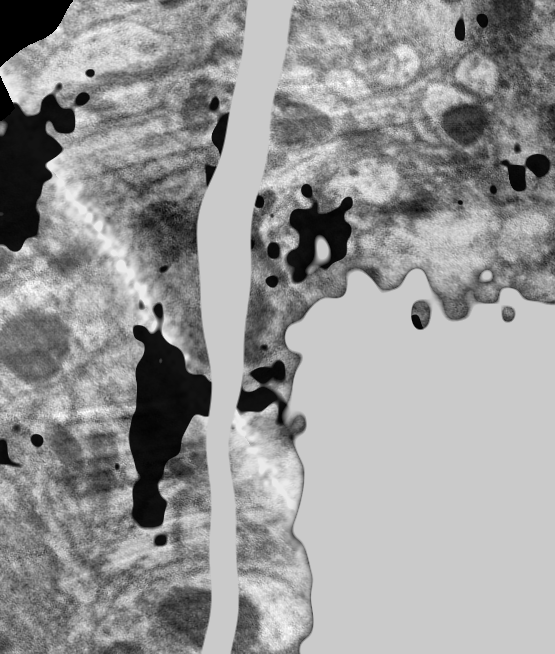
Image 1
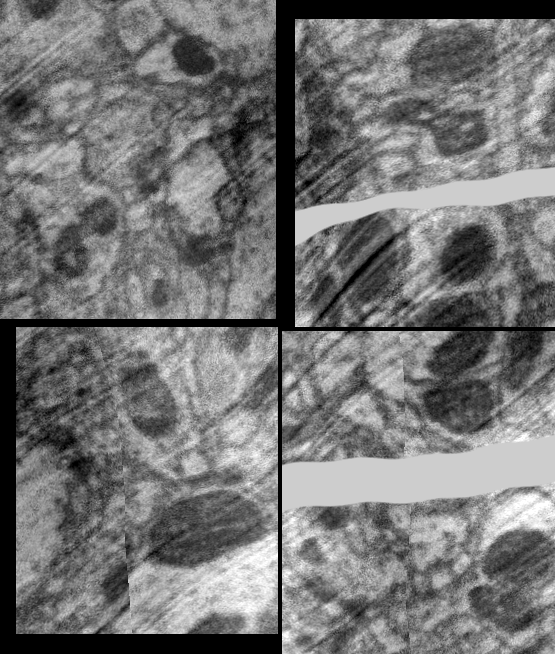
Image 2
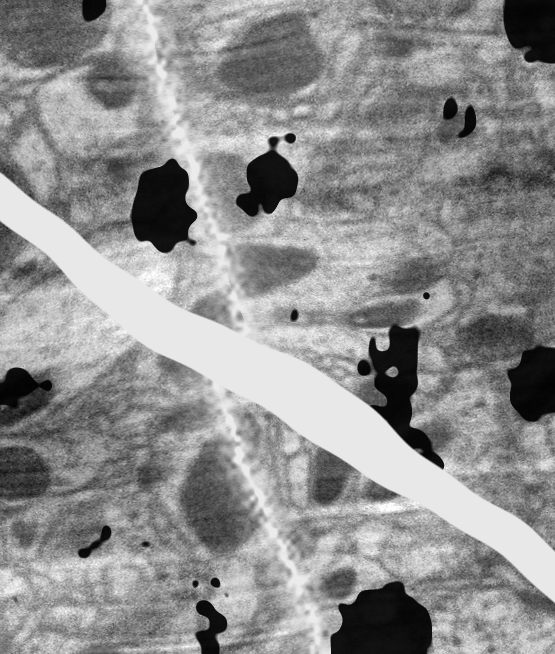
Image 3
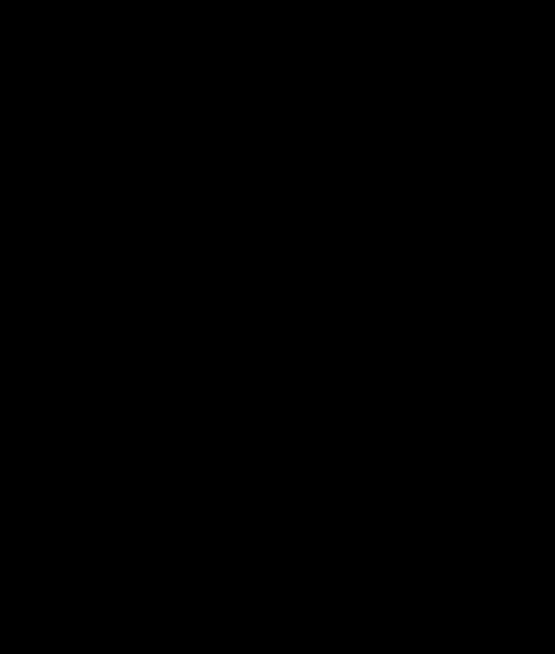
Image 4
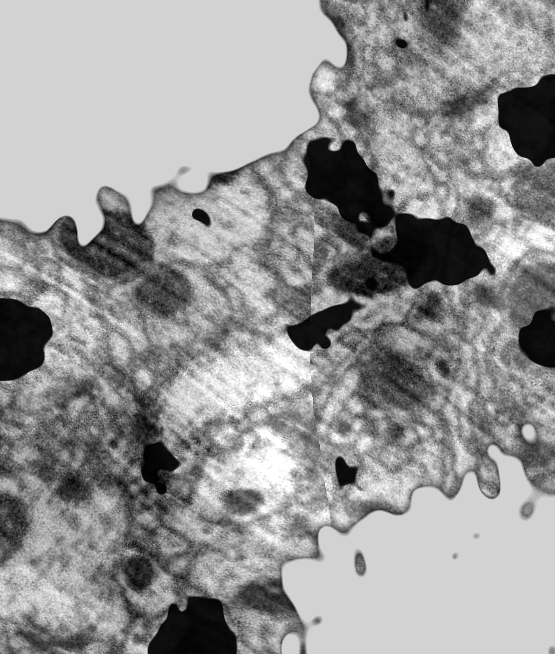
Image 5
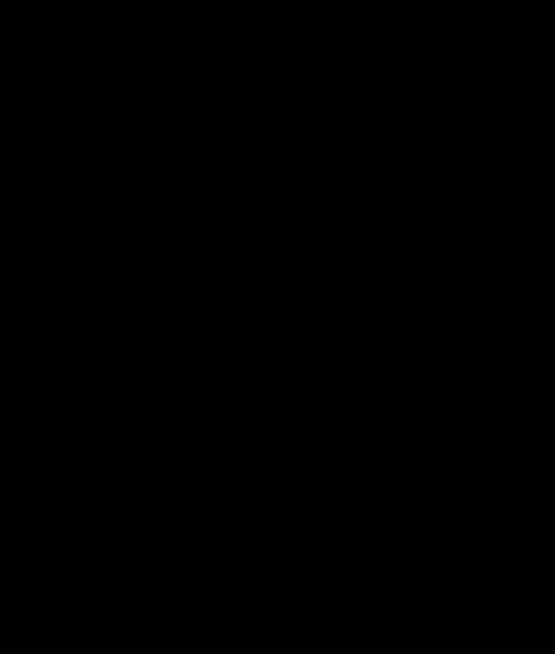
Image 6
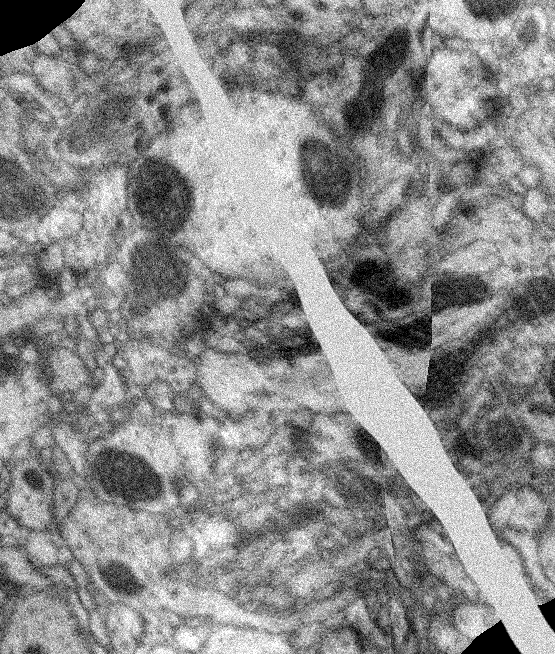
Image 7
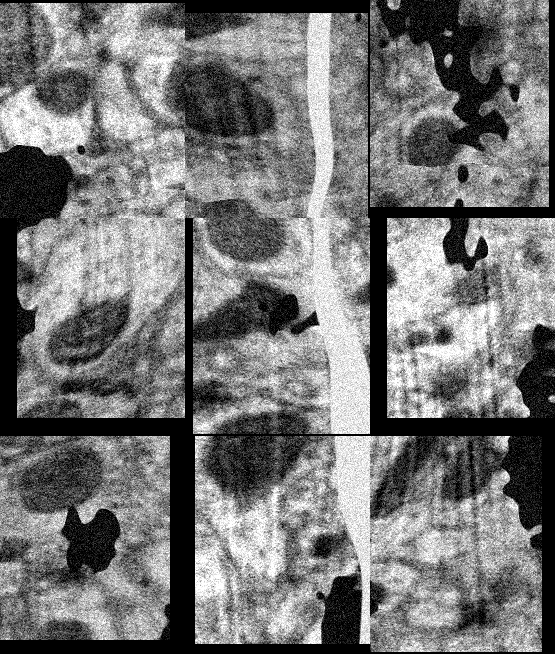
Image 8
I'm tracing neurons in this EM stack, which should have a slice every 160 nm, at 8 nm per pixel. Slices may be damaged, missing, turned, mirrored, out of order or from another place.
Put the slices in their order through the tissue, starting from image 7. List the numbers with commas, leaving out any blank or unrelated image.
7, 5, 2, 1, 8, 3

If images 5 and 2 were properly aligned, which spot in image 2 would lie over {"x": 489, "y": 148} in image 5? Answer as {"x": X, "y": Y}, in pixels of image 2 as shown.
{"x": 545, "y": 321}

